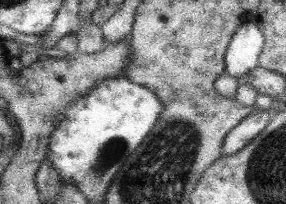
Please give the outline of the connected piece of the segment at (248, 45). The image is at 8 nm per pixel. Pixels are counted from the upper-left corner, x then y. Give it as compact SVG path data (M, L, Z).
M253 19L246 21L232 34L224 52L224 75L238 77L257 65L263 46L263 35Z

